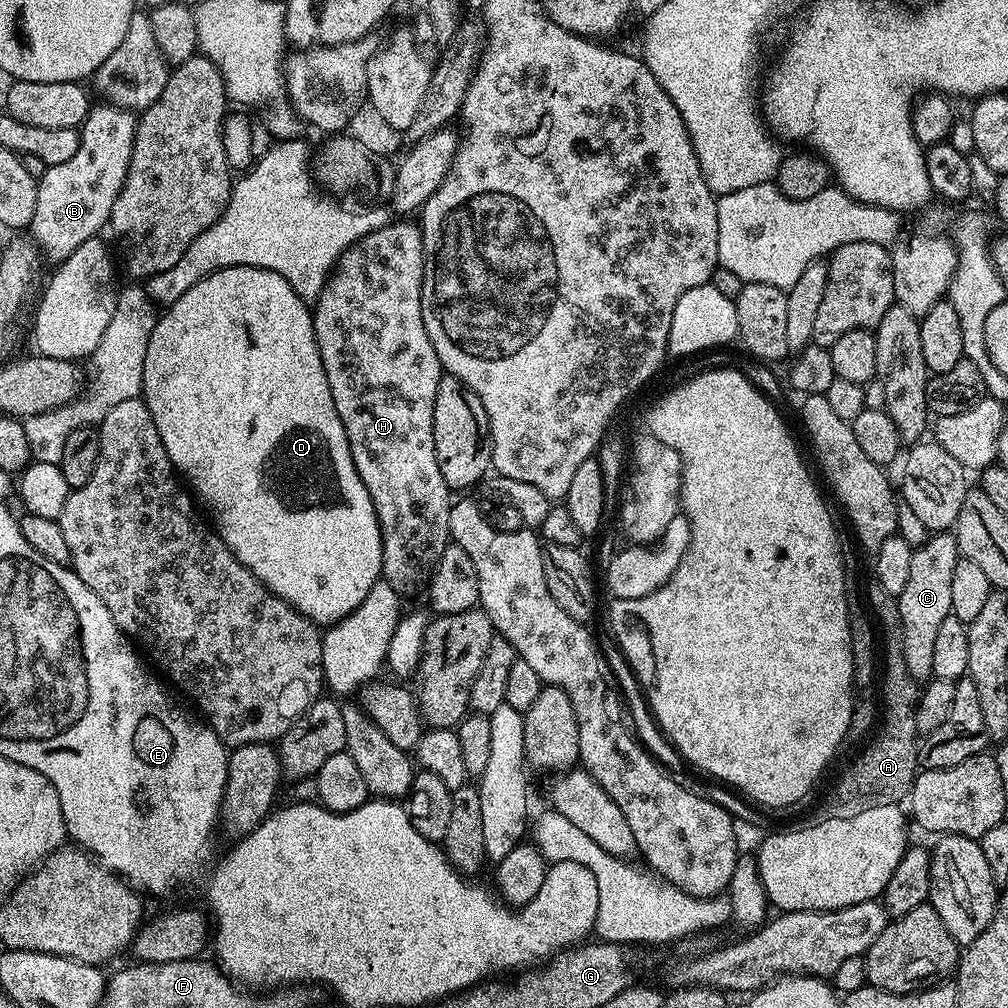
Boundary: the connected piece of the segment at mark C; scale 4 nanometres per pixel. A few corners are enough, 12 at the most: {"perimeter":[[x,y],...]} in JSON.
{"perimeter":[[956,537],[913,551],[898,598],[906,670],[933,679],[934,642],[952,615]]}

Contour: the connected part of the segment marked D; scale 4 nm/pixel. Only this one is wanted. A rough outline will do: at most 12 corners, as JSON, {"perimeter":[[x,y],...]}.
{"perimeter":[[282,274],[167,305],[142,399],[220,539],[331,626],[375,504]]}

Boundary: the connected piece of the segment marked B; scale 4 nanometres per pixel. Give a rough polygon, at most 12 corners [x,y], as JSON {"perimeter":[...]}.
{"perimeter":[[107,102],[36,181],[30,236],[70,258],[111,221],[137,117]]}

